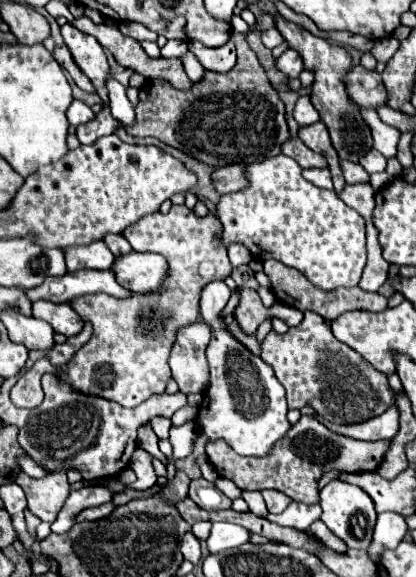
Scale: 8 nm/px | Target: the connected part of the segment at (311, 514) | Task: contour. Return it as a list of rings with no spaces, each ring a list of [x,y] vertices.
[[[292,501],[282,513],[268,515],[266,519],[274,521],[278,525],[290,525],[294,529],[306,531],[310,527],[310,523],[316,521],[318,517],[320,517],[320,505],[304,505],[304,503]]]

